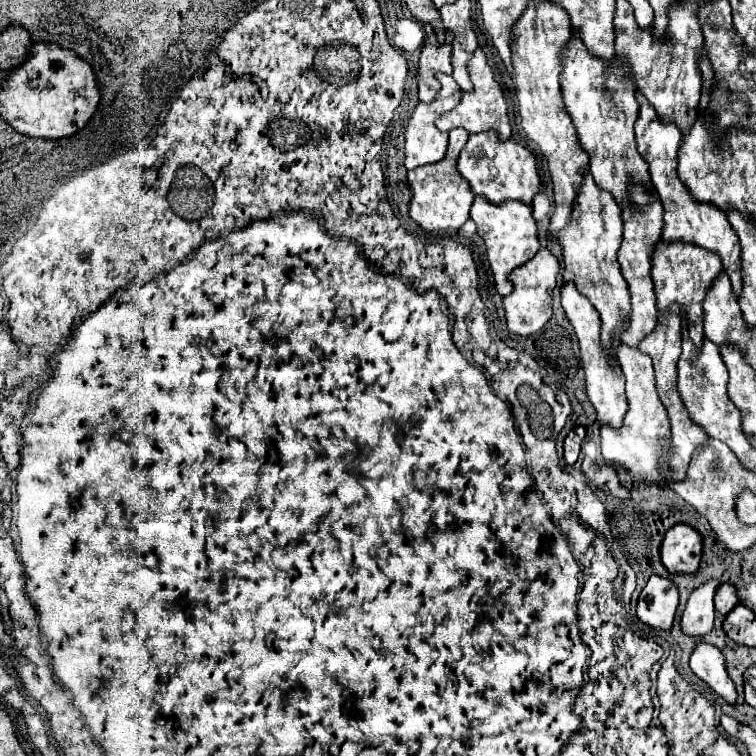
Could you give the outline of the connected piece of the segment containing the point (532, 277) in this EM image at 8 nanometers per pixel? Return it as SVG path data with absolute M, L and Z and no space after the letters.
M540 249L528 263L524 263L512 271L510 281L514 283L514 291L508 297L504 297L506 323L512 333L532 335L532 333L538 333L550 321L550 317L552 317L552 291L556 287L558 271L560 271L560 263L548 249Z

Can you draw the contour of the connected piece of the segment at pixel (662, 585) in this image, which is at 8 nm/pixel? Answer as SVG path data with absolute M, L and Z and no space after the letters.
M652 575L638 597L638 619L654 629L670 629L678 607L678 589L668 579Z

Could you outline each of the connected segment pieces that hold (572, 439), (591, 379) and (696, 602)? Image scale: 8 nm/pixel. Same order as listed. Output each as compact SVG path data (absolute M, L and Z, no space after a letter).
M582 425L574 427L574 429L566 435L566 439L564 439L564 459L566 459L566 463L570 463L570 465L576 463L578 453L580 453L580 443L582 443L584 435L586 435L586 429L584 429Z
M572 283L562 285L560 289L562 293L562 307L566 311L566 317L570 319L576 335L578 335L578 343L580 343L580 361L586 373L586 389L588 389L588 399L594 405L596 413L598 413L598 421L602 425L608 425L610 429L620 429L624 413L626 413L626 393L624 393L624 377L620 371L612 371L608 367L606 361L606 353L600 347L600 317L596 313L596 309L592 307L592 303L580 295L576 291L576 287Z
M708 581L708 583L700 585L700 589L694 589L694 593L690 595L686 609L682 613L682 619L680 619L680 627L682 627L684 635L702 637L712 631L714 617L716 617L712 597L714 597L714 591L718 585L720 585L718 581Z

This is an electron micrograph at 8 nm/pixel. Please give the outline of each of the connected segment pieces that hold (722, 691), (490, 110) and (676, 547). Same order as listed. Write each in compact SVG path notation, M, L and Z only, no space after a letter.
M708 643L696 645L692 657L690 657L690 669L694 675L698 675L704 683L708 683L726 703L734 705L738 699L738 693L734 689L732 679L728 677L724 669L724 657L720 649Z
M476 49L476 53L472 55L470 63L468 63L468 69L470 69L470 79L474 83L474 91L472 93L464 93L462 95L462 101L456 109L448 111L444 117L438 119L438 129L440 131L450 131L454 127L462 127L466 129L468 133L484 133L484 131L498 131L498 137L500 141L506 141L510 139L510 125L508 125L508 113L506 113L506 101L504 101L504 95L502 95L502 89L500 85L494 81L494 75L492 75L492 69L490 65L486 63L486 57L480 49Z
M674 525L660 545L662 565L668 573L696 573L700 565L702 537L690 525Z

